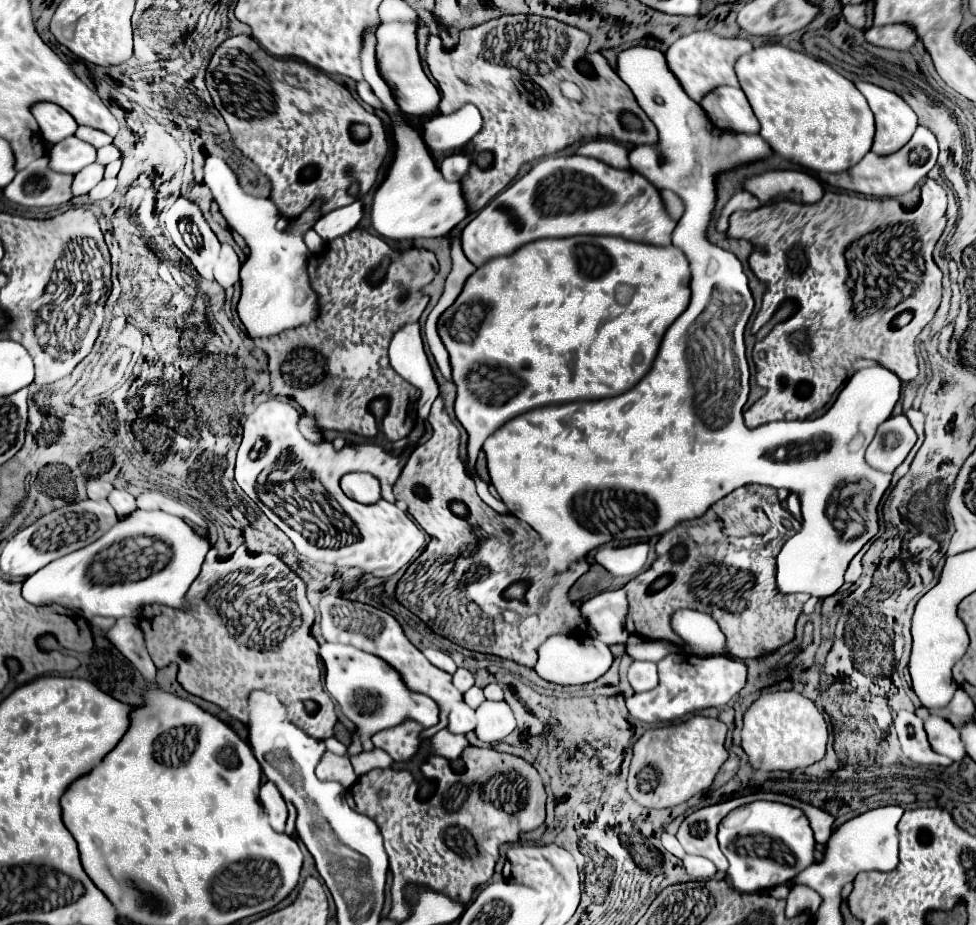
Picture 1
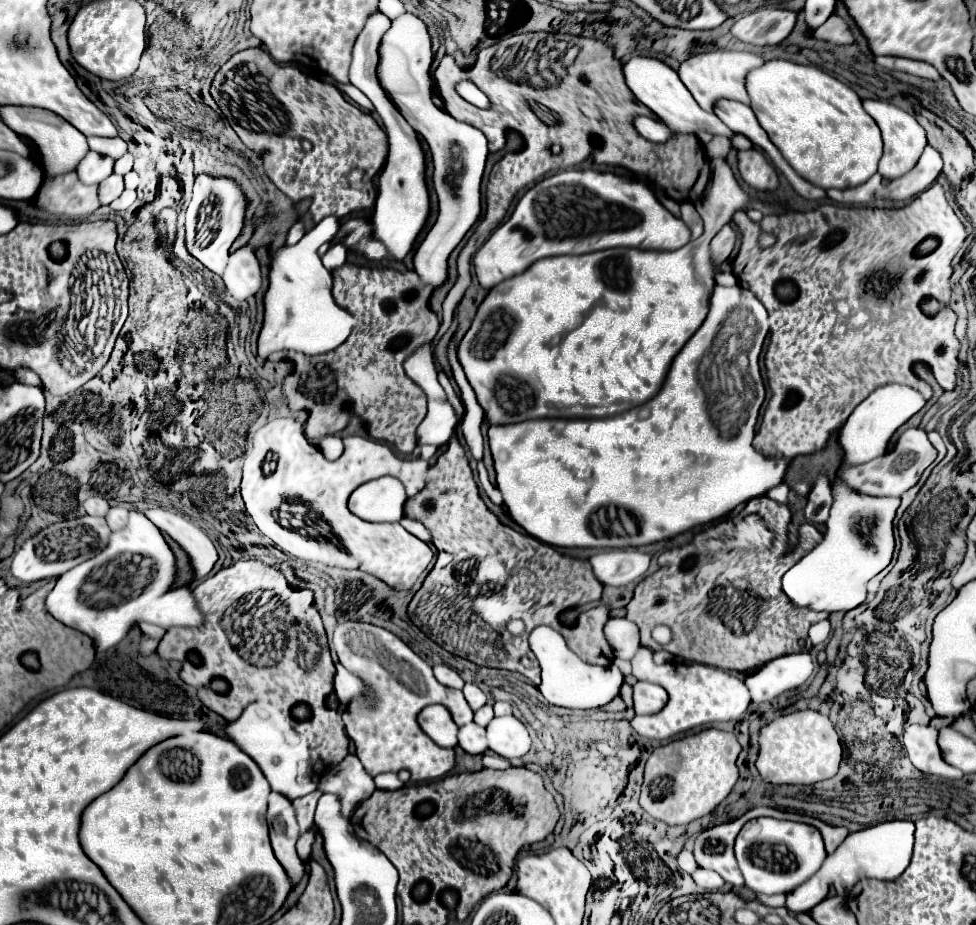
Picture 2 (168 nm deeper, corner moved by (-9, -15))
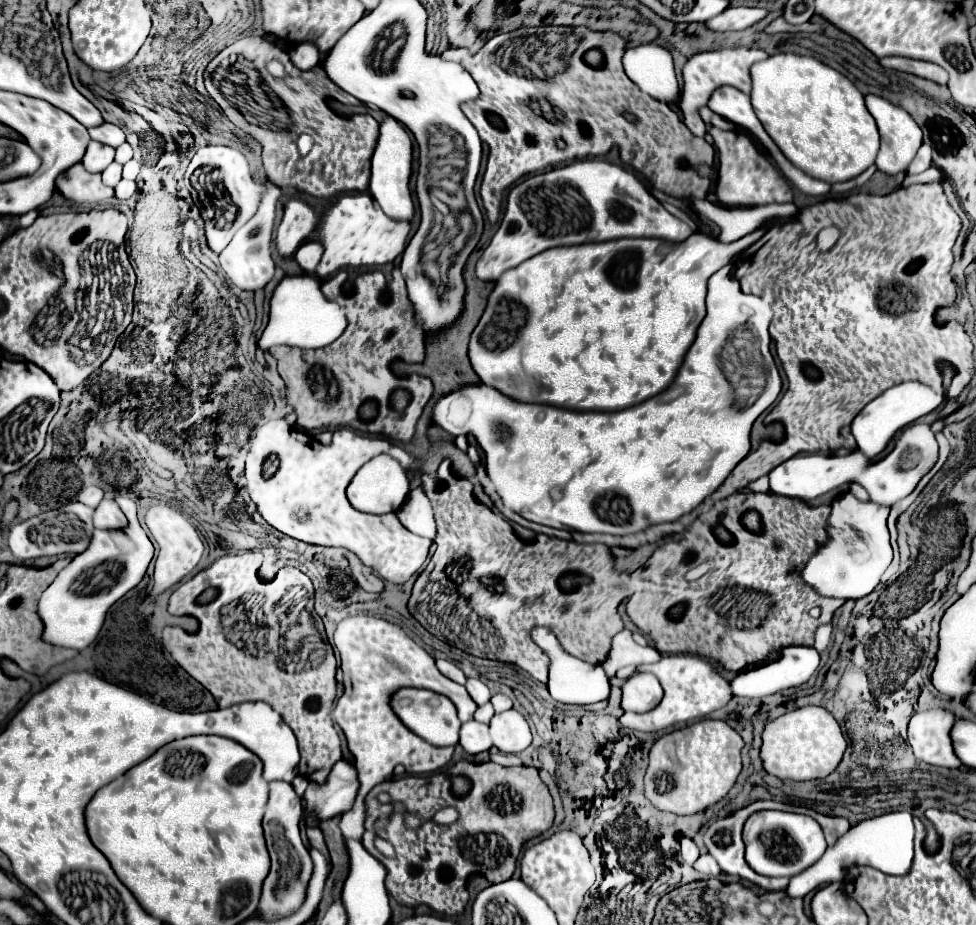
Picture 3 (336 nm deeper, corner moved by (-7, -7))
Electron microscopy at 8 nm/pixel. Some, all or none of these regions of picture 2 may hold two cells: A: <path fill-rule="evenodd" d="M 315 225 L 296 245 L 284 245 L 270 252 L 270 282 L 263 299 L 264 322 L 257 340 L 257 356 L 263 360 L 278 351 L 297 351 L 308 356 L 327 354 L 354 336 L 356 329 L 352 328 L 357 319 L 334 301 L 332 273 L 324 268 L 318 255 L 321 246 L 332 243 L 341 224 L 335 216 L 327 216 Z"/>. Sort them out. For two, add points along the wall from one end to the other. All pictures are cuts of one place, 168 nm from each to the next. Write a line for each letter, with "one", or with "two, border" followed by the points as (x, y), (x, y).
A: one

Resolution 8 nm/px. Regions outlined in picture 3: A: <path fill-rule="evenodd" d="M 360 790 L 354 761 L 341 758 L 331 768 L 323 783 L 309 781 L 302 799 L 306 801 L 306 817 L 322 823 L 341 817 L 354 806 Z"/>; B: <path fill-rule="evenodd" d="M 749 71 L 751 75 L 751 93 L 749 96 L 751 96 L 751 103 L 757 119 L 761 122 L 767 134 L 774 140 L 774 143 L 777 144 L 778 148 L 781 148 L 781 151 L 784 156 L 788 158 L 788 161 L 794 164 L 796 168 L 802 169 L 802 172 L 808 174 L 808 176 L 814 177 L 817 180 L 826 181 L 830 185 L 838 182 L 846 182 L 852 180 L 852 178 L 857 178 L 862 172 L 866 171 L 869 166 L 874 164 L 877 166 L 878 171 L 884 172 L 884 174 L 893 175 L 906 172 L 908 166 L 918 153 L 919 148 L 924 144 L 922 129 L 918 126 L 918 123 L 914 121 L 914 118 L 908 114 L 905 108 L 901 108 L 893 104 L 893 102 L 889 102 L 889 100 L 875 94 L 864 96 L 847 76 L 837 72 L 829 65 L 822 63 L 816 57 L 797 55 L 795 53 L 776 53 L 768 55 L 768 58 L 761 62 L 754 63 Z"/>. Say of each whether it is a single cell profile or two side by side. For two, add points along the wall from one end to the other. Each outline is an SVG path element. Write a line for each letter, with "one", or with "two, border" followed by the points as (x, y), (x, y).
A: one
B: two, border (865, 96), (865, 107), (875, 122), (879, 136), (879, 145), (874, 159), (875, 163)

